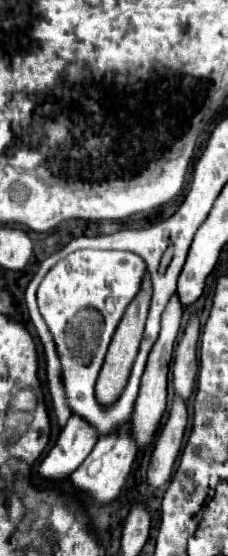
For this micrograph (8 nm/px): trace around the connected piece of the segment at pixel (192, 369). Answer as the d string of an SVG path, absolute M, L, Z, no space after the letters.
M193 316L187 324L187 330L177 344L175 362L173 362L173 388L179 398L189 400L197 376L197 338L199 338L199 320Z

